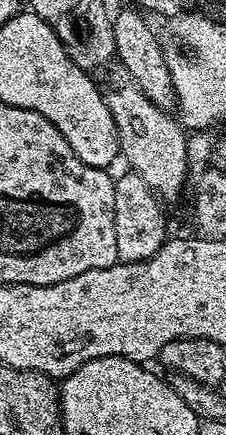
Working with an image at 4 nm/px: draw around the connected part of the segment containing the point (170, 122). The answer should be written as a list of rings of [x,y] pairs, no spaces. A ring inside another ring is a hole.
[[[117,69],[117,72],[109,79],[109,88],[106,86],[103,91],[107,109],[111,109],[111,117],[115,121],[115,129],[121,146],[120,158],[129,162],[128,170],[134,175],[143,177],[147,185],[152,189],[154,195],[162,200],[177,199],[181,190],[185,187],[185,179],[190,178],[189,166],[187,165],[187,131],[170,112],[161,111],[151,97],[139,87],[131,76],[126,75],[124,70]]]

